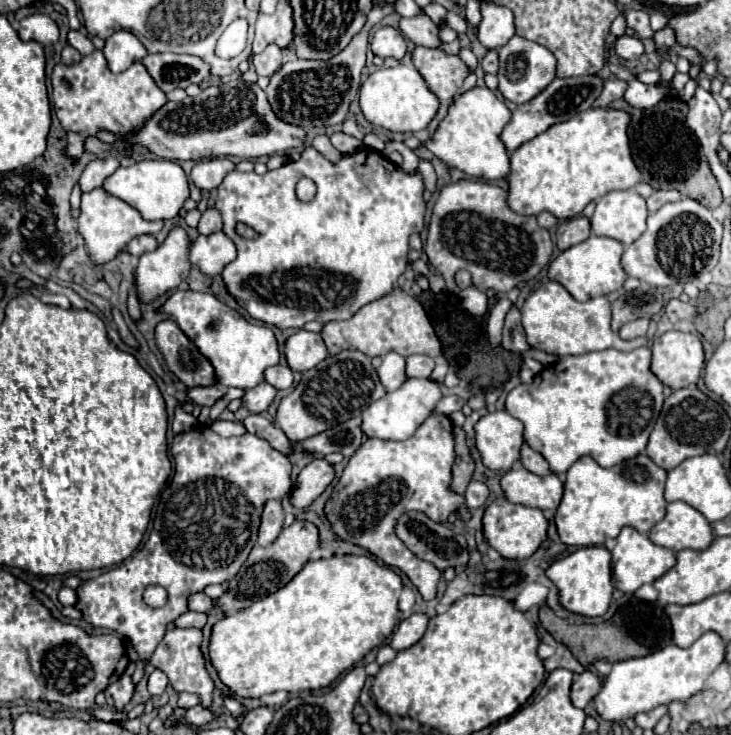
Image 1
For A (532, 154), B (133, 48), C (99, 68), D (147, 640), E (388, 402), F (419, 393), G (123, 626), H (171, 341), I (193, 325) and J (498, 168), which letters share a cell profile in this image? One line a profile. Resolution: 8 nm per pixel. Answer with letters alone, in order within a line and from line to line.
A
B
C
D G
E F
H
I
J

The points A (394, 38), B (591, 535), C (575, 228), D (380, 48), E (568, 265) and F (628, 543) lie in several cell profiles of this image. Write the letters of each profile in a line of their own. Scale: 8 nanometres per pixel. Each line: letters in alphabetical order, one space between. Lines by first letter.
A D
B
C
E
F

